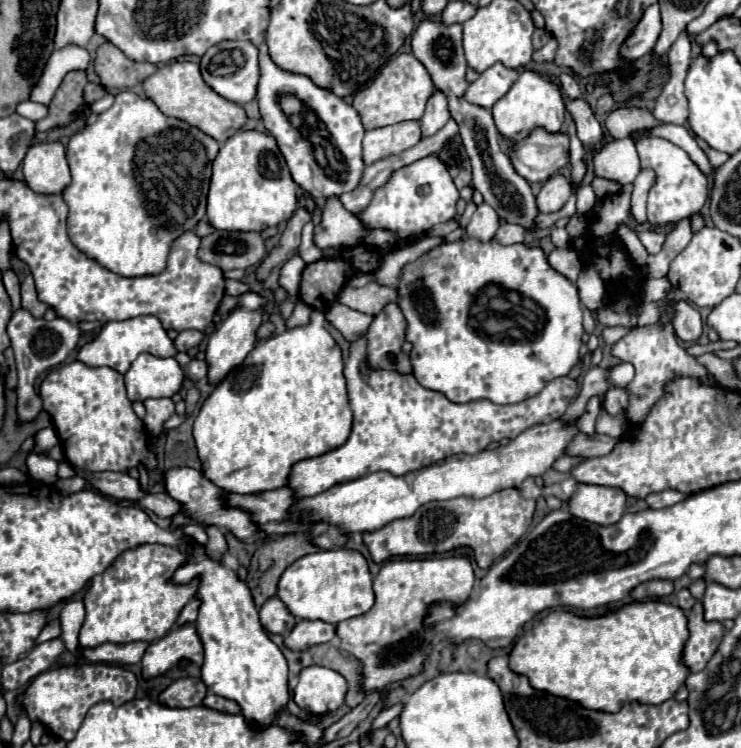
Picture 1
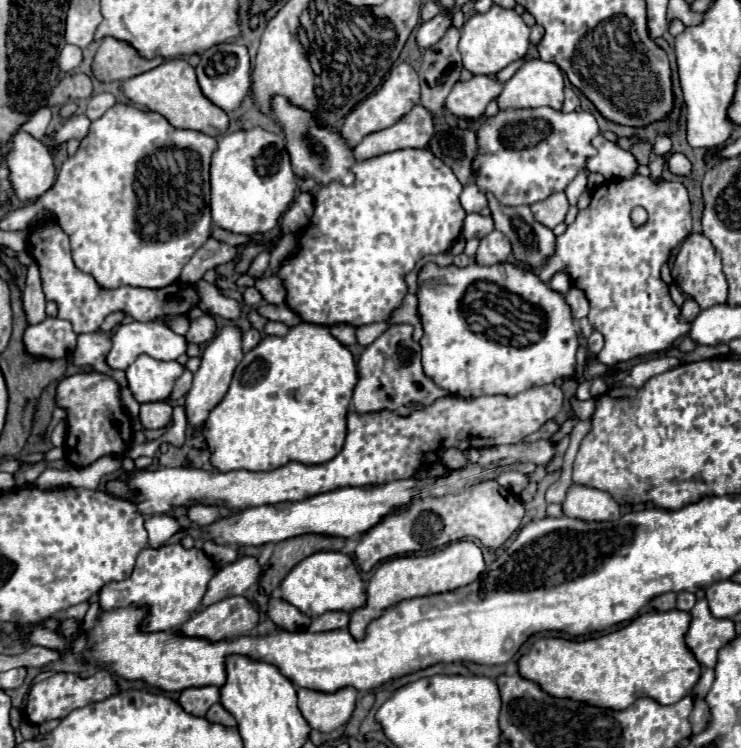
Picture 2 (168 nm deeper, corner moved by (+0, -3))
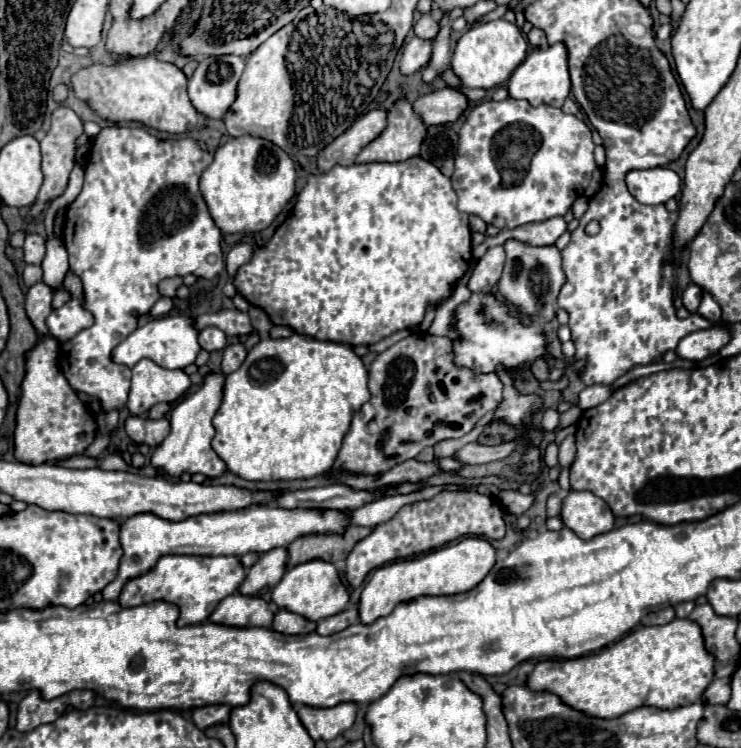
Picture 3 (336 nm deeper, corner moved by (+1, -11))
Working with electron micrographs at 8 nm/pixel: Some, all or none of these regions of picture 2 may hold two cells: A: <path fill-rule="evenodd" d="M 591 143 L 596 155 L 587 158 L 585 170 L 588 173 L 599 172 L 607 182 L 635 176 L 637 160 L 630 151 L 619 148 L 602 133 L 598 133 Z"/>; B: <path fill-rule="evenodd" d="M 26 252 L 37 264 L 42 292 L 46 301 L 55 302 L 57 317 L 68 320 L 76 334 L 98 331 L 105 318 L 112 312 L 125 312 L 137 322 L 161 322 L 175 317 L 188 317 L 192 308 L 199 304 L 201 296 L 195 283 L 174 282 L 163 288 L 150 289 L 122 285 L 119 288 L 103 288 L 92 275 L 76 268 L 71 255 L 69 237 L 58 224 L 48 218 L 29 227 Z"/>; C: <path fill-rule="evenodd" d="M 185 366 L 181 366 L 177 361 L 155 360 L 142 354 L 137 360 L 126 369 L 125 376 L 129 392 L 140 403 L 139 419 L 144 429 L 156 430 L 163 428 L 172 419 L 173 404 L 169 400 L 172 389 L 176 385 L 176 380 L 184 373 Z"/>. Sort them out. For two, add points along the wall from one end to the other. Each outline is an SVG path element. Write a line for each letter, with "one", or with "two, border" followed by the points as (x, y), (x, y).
A: one
B: one
C: two, border (168, 400), (144, 401), (140, 404)

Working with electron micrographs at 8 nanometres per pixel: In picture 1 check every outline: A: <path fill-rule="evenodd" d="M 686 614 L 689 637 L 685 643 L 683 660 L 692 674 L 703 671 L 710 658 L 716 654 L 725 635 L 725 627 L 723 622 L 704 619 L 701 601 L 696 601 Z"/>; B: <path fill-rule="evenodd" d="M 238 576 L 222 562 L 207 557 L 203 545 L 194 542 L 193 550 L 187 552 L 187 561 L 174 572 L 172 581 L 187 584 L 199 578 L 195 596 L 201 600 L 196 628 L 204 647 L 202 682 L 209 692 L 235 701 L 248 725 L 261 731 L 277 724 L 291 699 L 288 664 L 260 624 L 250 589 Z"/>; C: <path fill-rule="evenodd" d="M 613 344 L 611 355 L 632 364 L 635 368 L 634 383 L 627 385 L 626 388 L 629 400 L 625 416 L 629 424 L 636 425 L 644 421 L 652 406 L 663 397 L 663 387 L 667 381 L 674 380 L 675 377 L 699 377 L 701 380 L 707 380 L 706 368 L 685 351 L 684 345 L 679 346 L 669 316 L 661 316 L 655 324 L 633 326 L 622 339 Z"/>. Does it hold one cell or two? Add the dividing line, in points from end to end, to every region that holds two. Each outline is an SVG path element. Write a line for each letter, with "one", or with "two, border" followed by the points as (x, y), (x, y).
A: one
B: one
C: one

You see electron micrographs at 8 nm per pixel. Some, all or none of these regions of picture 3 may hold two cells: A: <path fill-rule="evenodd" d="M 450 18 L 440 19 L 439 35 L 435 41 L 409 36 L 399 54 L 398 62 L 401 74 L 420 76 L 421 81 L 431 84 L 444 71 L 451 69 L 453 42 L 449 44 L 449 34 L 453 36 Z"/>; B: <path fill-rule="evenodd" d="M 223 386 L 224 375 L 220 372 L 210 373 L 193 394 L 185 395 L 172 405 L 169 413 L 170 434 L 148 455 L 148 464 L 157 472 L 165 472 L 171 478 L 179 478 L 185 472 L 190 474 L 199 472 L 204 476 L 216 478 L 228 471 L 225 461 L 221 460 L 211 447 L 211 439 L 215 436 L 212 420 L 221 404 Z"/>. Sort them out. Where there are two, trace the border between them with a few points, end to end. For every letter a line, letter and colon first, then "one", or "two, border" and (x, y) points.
A: two, border (432, 41), (430, 58), (419, 71), (419, 74)
B: one

